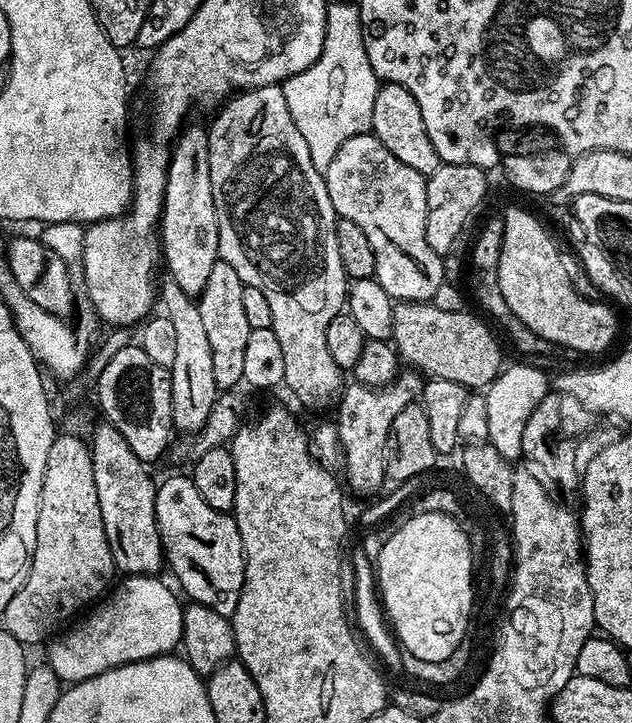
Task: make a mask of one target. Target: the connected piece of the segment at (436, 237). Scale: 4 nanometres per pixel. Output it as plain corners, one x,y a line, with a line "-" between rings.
441,163
434,174
427,176
426,186
426,242
430,242
430,250
442,257
456,244
456,239
464,232
468,219
480,208
484,195
488,192
489,174
477,164

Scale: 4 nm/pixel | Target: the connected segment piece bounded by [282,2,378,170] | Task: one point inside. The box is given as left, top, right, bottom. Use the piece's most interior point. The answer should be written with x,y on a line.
333,100

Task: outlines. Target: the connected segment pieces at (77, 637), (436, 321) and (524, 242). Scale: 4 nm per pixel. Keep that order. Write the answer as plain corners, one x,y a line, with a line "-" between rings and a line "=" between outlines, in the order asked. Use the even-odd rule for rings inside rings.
156,574
125,575
124,581
120,585
117,583
87,613
89,616
81,624
73,623
71,627
64,630
69,632
61,631
47,645
49,648
46,663
52,667
54,674
65,685
94,678
94,674
102,674
123,664
149,660
155,656
166,656
175,653
181,647
184,604
181,597
175,591
172,593
159,580
160,578
=
423,300
396,302
392,310
394,330
391,343
396,355
409,369
433,380
446,378
446,382
458,382
469,390
487,389
500,375
502,363
497,333
471,310
438,310
438,306
=
508,208
502,212
504,233
502,234
502,258
498,262
498,286
502,290
502,298
506,298
506,306
514,310
514,314
527,328
534,330
542,338
546,338
554,346
560,344
564,348
573,348
576,352
600,352
612,344
616,336
616,316
604,304
596,300
587,300
580,296
578,289
572,285
572,276
552,241
552,236
540,225
536,216
531,216
524,208

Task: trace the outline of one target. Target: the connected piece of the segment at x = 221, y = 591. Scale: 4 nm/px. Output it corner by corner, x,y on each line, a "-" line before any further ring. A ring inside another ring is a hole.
184,474
168,476
157,483
156,521
164,547
164,558
167,567
172,567
172,572
180,583
179,591
185,597
188,595
189,601
210,606
210,610
218,610
218,614
230,618
238,606
240,591
244,585
244,547
238,534
235,515
214,510
214,506
206,506
206,502
202,502
202,494
198,494
198,486
194,486
191,475

